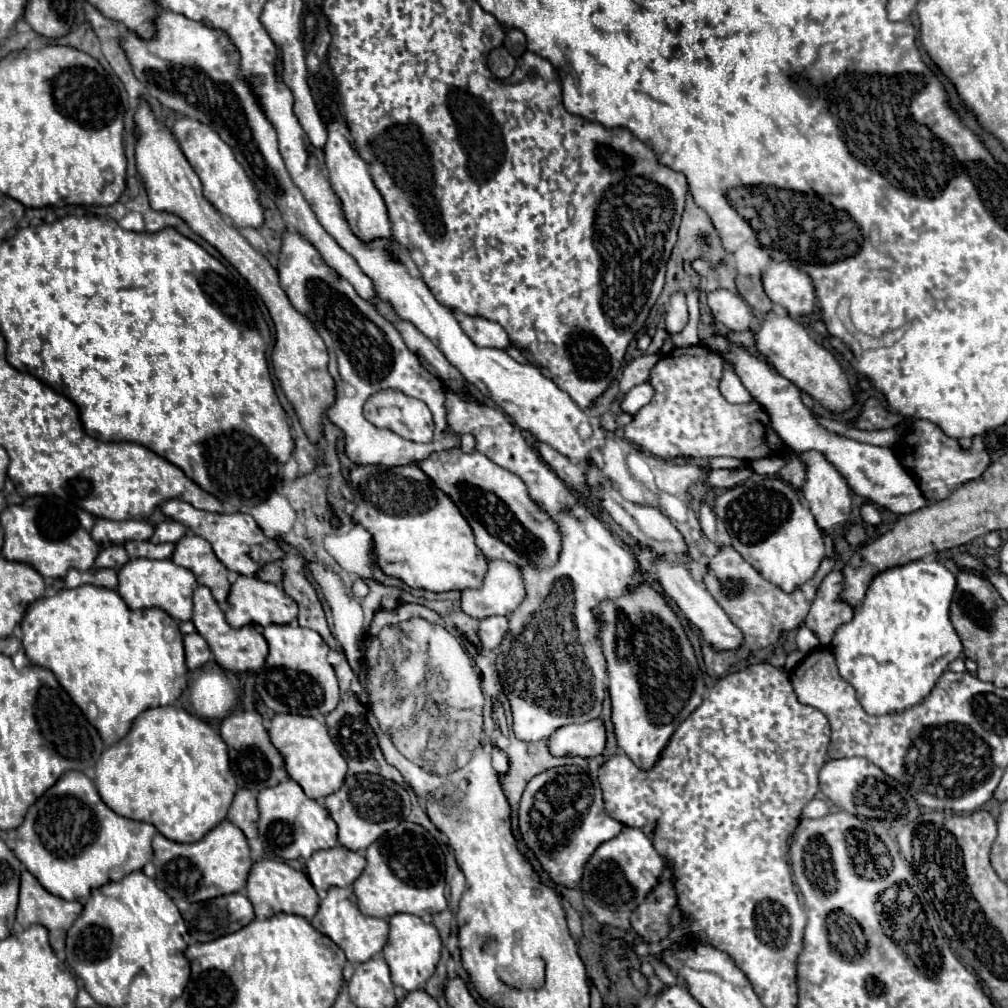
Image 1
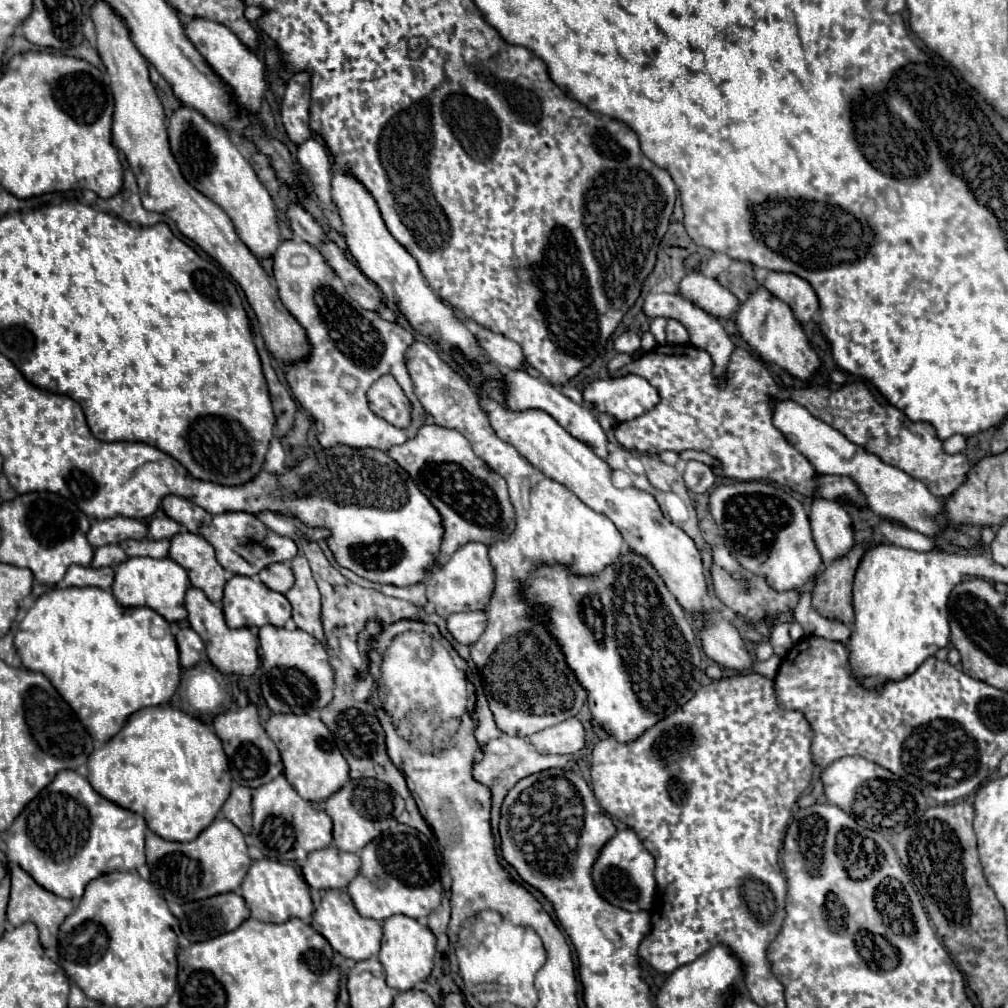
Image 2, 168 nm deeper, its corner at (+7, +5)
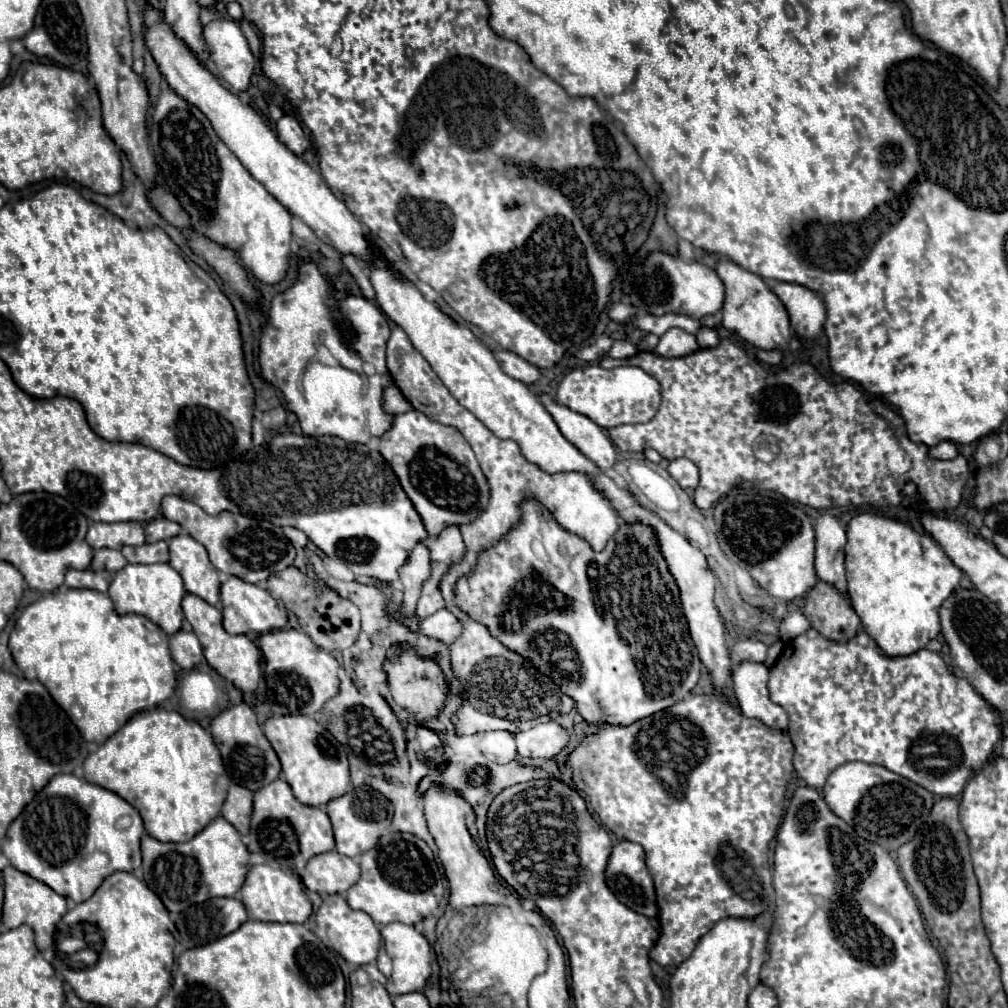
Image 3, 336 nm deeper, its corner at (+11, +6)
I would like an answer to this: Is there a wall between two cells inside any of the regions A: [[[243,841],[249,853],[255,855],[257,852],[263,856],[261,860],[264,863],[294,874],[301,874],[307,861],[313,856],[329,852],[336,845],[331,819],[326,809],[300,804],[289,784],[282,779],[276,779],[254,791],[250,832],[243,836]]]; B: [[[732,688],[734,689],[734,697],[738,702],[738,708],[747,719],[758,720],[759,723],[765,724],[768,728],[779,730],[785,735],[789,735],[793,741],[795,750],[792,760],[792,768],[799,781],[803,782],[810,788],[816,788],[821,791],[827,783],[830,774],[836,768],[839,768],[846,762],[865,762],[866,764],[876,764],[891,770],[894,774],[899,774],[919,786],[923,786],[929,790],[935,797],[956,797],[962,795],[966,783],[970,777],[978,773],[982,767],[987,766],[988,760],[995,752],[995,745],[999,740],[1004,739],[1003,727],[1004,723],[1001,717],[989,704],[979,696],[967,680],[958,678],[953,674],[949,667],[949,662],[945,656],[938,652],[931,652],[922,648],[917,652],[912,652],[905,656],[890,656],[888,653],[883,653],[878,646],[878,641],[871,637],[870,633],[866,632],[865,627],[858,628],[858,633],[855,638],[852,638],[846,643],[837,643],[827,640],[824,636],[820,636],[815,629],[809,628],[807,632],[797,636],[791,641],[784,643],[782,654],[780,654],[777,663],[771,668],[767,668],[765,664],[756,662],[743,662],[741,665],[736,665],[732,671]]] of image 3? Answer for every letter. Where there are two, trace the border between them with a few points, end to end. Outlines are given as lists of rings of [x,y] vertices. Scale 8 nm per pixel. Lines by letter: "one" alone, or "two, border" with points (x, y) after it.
A: one
B: two, border (770, 668), (766, 682), (768, 696), (786, 713), (788, 734)

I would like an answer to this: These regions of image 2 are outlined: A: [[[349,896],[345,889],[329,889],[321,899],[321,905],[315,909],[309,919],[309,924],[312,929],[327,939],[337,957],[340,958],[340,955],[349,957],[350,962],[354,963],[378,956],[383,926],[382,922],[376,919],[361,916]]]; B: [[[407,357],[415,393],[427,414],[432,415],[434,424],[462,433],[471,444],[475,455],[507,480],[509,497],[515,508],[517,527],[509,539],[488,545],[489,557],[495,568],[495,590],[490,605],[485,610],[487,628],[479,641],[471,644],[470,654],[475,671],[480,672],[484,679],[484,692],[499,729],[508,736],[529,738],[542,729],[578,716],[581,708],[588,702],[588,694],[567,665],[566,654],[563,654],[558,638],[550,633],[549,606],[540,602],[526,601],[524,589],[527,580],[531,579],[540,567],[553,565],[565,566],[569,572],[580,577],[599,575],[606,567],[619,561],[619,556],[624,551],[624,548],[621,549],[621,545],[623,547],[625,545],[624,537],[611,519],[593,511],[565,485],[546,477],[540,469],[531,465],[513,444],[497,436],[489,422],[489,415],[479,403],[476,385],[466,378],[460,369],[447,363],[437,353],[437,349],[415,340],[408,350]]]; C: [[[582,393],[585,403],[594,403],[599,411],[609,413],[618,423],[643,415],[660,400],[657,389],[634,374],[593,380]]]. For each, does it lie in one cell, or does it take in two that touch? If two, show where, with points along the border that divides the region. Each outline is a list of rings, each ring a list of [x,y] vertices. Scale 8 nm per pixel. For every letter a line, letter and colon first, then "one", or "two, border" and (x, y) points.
A: one
B: one
C: one

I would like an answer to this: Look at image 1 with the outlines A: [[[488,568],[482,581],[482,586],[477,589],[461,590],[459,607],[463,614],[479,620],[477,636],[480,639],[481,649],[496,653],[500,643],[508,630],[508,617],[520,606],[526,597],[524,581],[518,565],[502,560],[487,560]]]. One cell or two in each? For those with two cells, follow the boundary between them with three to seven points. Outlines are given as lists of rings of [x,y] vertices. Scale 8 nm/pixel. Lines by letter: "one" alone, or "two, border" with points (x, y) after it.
A: two, border (507, 617), (504, 615), (489, 615), (479, 620)

